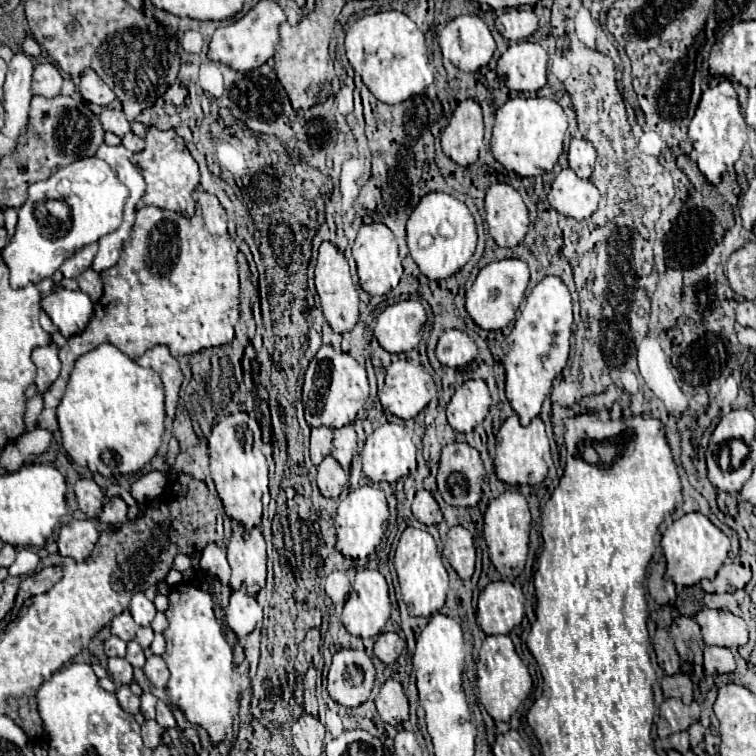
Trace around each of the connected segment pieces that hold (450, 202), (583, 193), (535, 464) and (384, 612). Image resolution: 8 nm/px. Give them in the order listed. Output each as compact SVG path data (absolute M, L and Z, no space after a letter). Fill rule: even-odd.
M446 192L426 194L422 202L412 210L408 224L408 248L410 256L418 264L420 272L432 280L442 280L456 274L476 250L476 224L468 206Z
M564 168L552 182L548 202L560 214L584 220L594 214L600 202L600 192L590 180L578 178L574 170Z
M512 414L498 430L496 434L496 456L494 456L494 466L496 466L496 476L514 486L522 484L540 484L547 477L549 467L553 465L546 426L542 418L534 418L528 426L522 426L518 420L518 414Z
M362 570L354 578L352 594L344 604L342 622L358 638L372 638L382 632L390 618L386 578L378 570Z

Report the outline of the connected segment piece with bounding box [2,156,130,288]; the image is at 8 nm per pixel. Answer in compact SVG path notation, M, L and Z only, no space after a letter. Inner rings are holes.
M96 156L80 158L58 172L54 172L48 180L36 182L28 188L28 200L18 210L18 224L14 238L4 246L2 258L4 264L10 270L10 286L22 288L28 286L28 282L38 284L44 278L52 278L52 274L62 266L62 262L70 256L74 256L80 248L100 240L104 234L114 232L122 222L122 210L126 204L126 198L130 196L130 190L118 182L118 176L106 162L102 162ZM54 196L64 196L64 202L70 208L70 222L58 222L48 220L48 224L54 228L48 232L44 224L36 218L36 204L42 200L54 199Z

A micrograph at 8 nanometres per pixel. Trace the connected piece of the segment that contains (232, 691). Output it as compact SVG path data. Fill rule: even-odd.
M190 584L172 586L170 606L164 612L168 628L164 630L166 652L162 658L168 664L170 680L166 686L168 700L178 706L192 724L202 726L212 742L222 742L226 730L232 728L238 714L238 688L234 682L232 648L228 646L222 626L214 616L214 602L208 592L202 592Z

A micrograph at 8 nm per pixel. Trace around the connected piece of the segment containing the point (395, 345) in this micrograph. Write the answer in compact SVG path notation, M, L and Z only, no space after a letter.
M418 300L396 302L378 316L374 336L388 352L410 352L422 338L424 322L426 312Z

